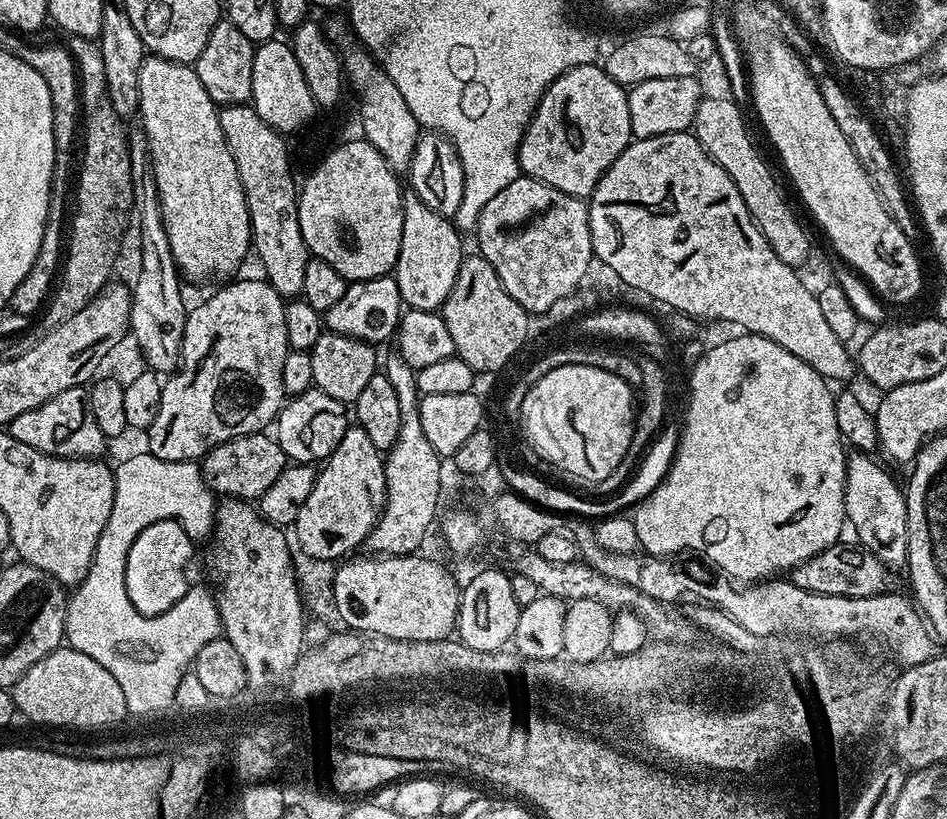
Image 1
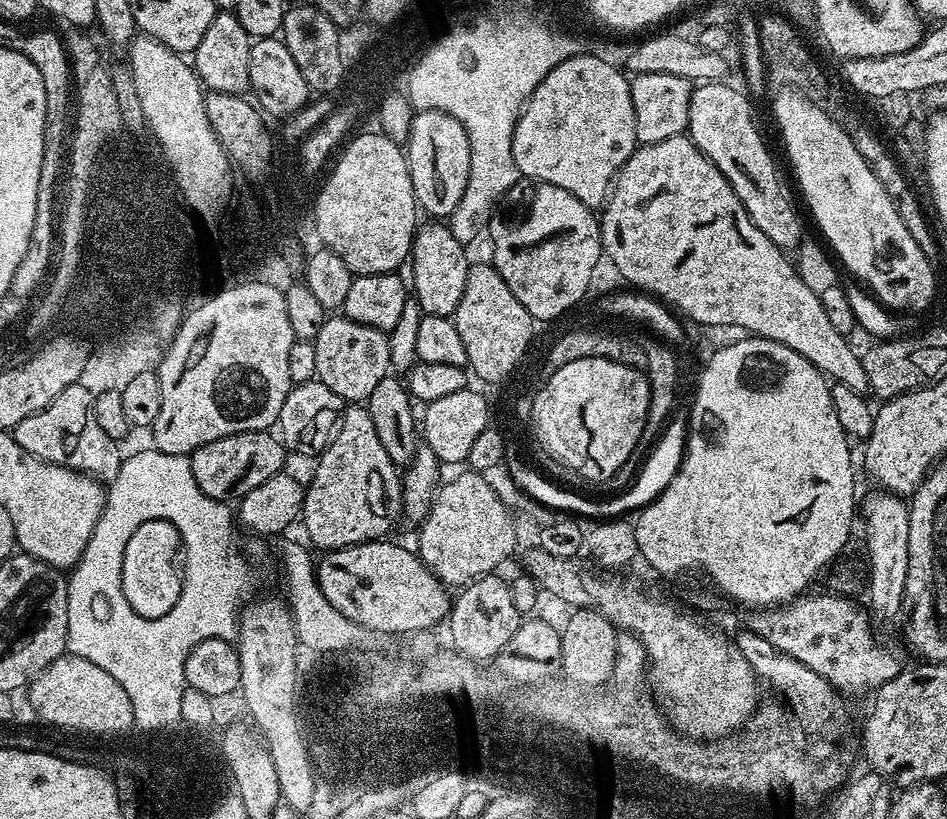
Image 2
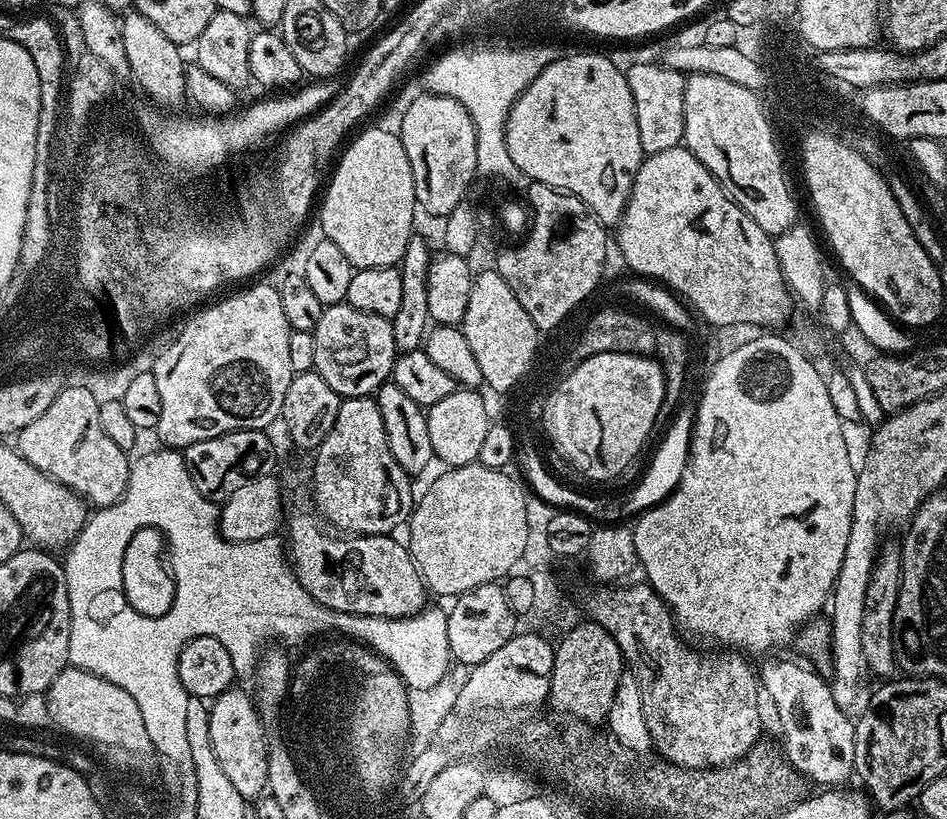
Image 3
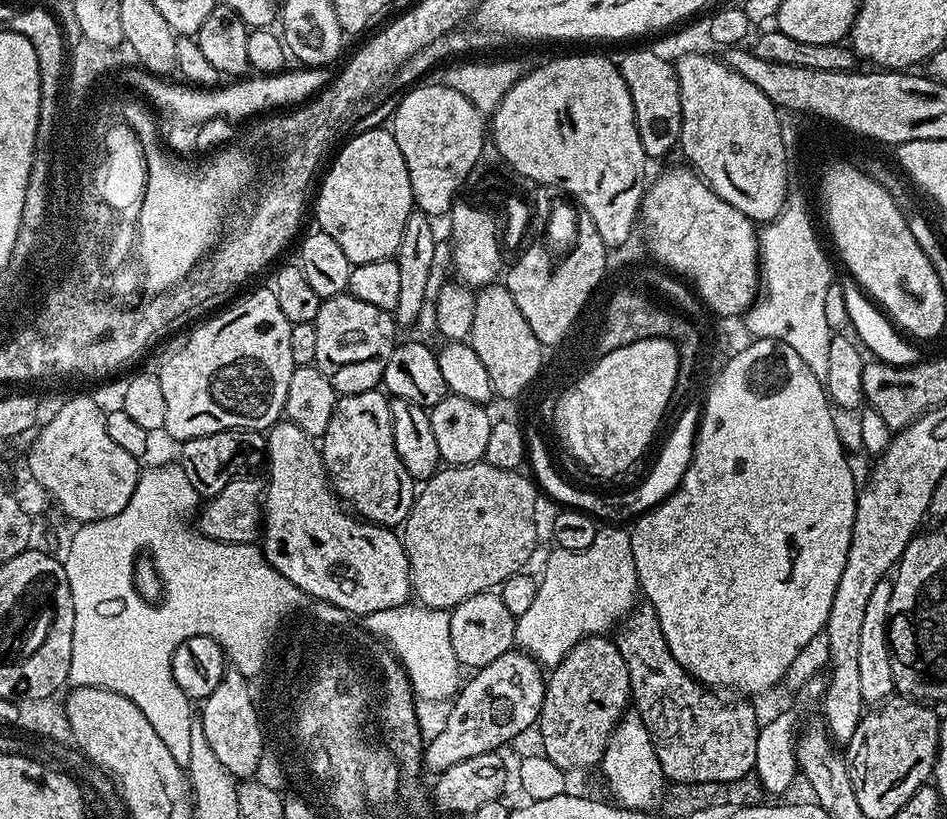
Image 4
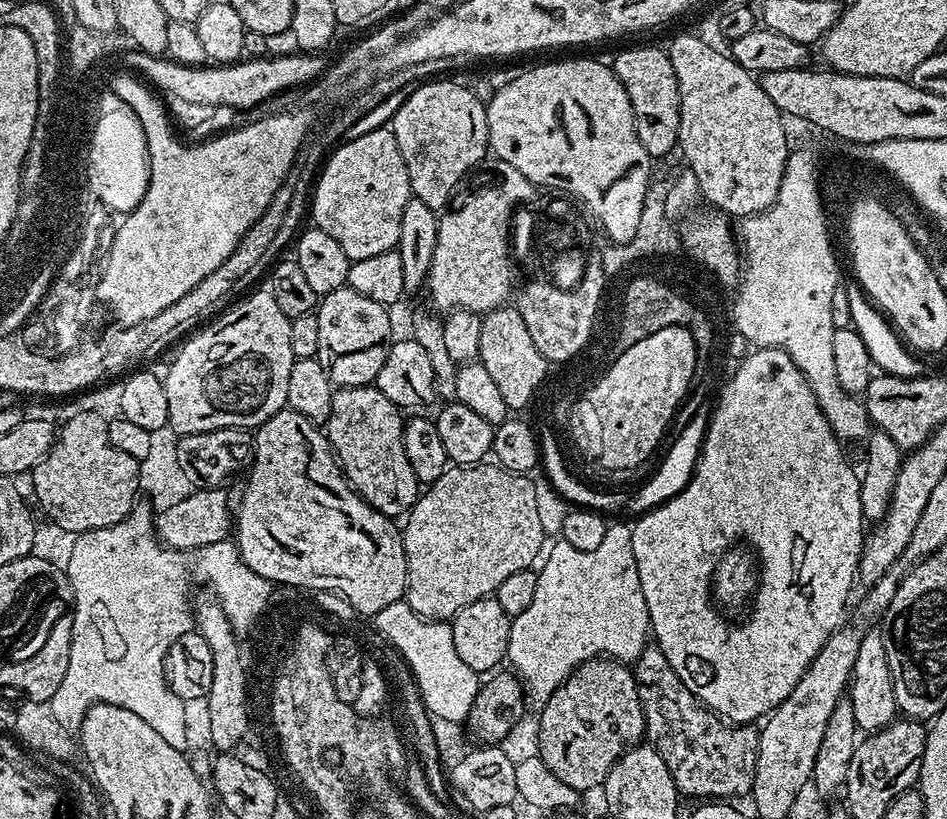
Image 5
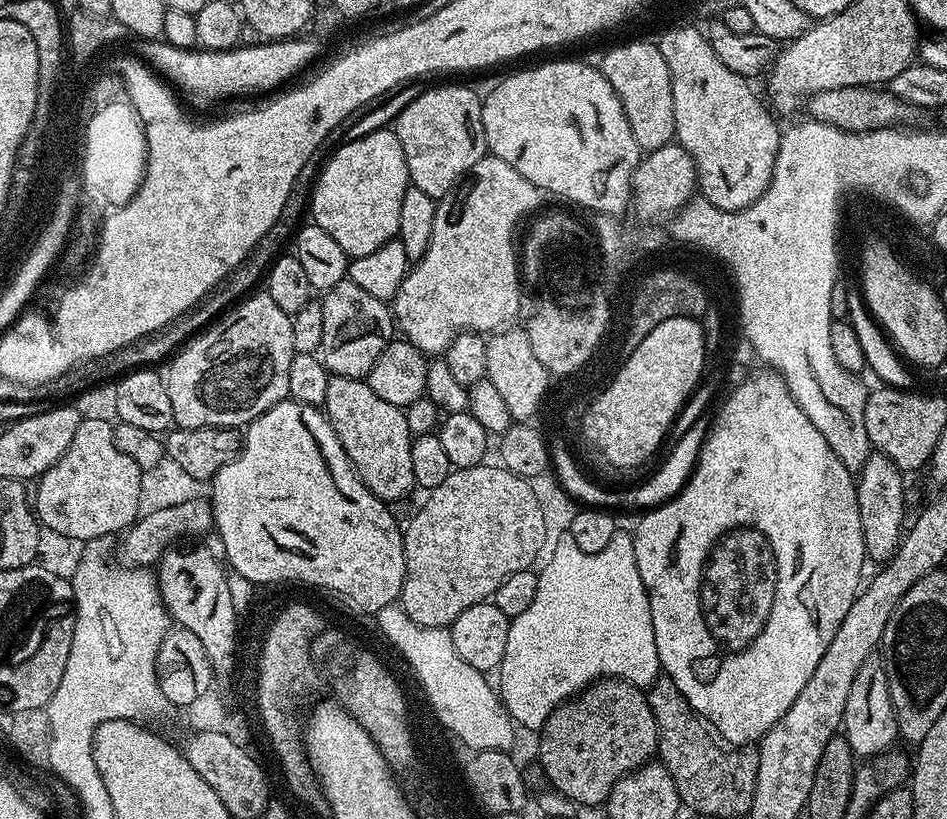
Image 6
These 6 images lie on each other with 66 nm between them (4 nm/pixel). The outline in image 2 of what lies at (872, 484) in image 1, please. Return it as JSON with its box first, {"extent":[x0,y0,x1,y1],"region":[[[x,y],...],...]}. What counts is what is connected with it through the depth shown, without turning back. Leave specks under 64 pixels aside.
{"extent":[858,490,910,621],"region":[[[872,490],[858,508],[864,515],[864,544],[868,547],[868,604],[873,621],[892,620],[905,607],[906,570],[910,566],[908,504],[894,492]]]}

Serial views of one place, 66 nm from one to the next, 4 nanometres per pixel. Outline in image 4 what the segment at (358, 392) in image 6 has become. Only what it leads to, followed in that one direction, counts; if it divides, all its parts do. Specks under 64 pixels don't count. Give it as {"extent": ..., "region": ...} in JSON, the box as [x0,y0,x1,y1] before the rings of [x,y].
{"extent":[318,391,418,525],"region":[[[383,391],[340,396],[318,447],[332,491],[355,515],[371,524],[403,525],[416,500],[418,484],[398,456],[390,400]]]}

